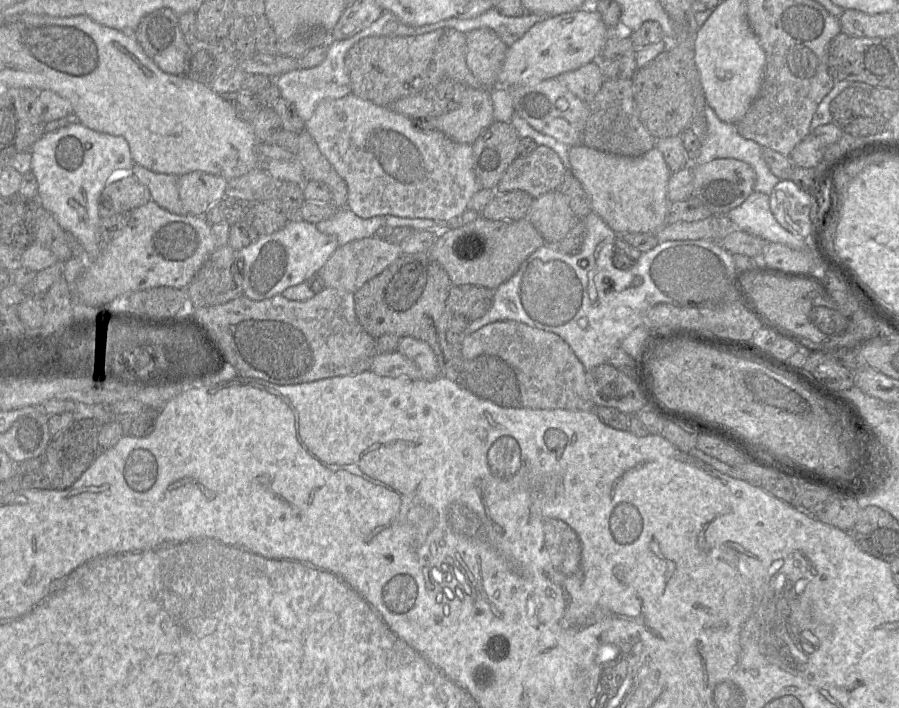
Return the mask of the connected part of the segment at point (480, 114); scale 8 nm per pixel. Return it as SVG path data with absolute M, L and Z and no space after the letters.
M466 88L460 104L453 110L440 114L436 119L438 131L456 142L473 145L479 135L495 121L490 89Z

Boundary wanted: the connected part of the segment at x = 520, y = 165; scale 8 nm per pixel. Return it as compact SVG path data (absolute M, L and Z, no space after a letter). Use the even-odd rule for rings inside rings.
M538 146L526 157L518 156L506 169L495 193L525 191L533 198L556 191L569 173L558 154L548 146Z

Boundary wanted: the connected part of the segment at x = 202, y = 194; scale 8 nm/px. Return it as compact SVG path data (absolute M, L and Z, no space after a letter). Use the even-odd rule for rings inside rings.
M201 171L179 176L178 189L182 206L188 214L204 216L216 202L225 197L227 179Z

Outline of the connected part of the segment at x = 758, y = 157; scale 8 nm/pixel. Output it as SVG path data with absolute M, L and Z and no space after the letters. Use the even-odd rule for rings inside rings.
M707 104L705 106L705 117L707 131L702 139L700 154L691 162L691 165L701 165L714 159L736 159L749 164L755 171L756 181L754 191L770 195L780 179L777 178L763 158L763 147L758 143L746 139L738 132L737 124L730 124L721 121L715 111Z

